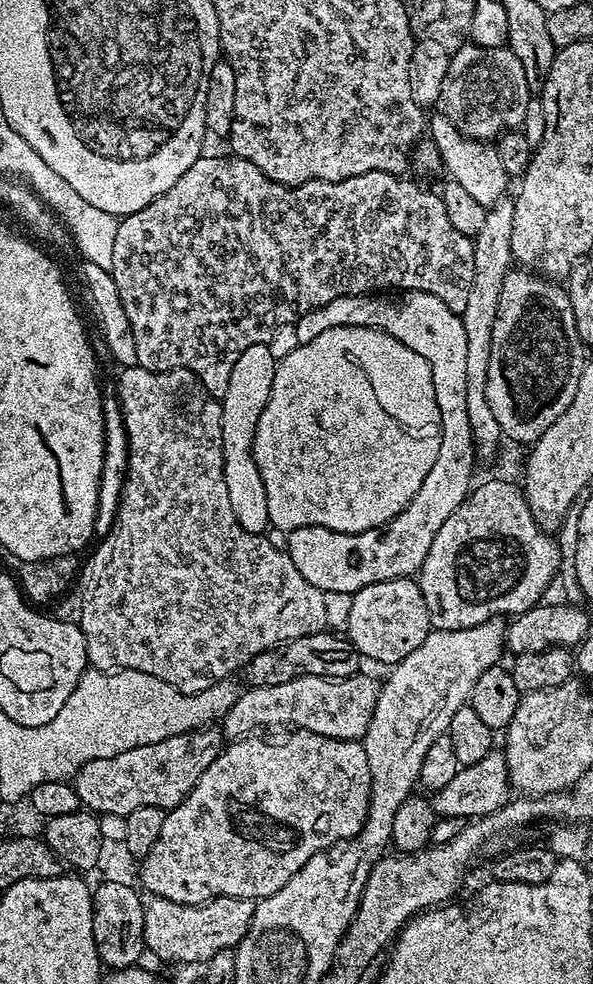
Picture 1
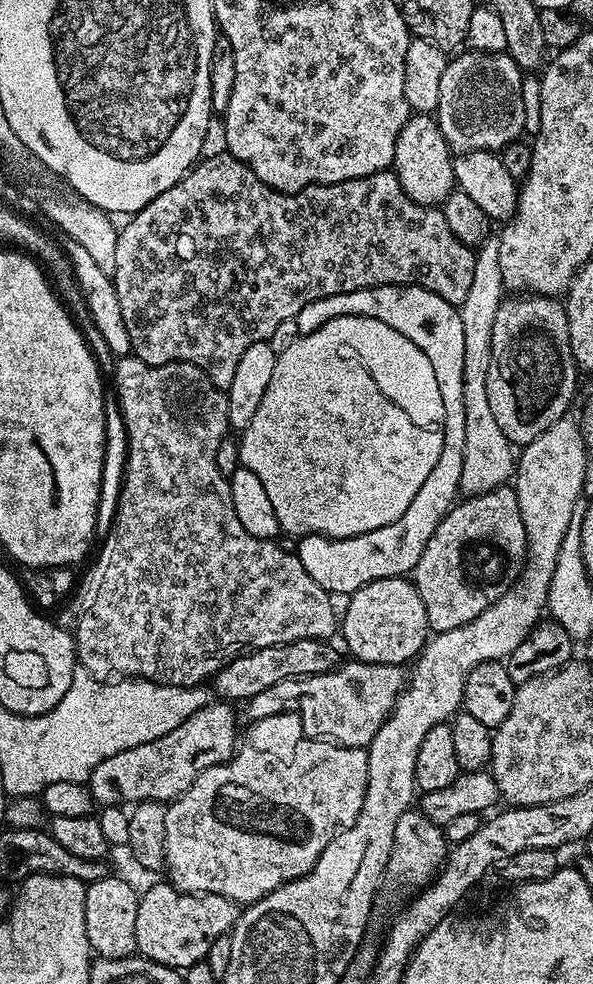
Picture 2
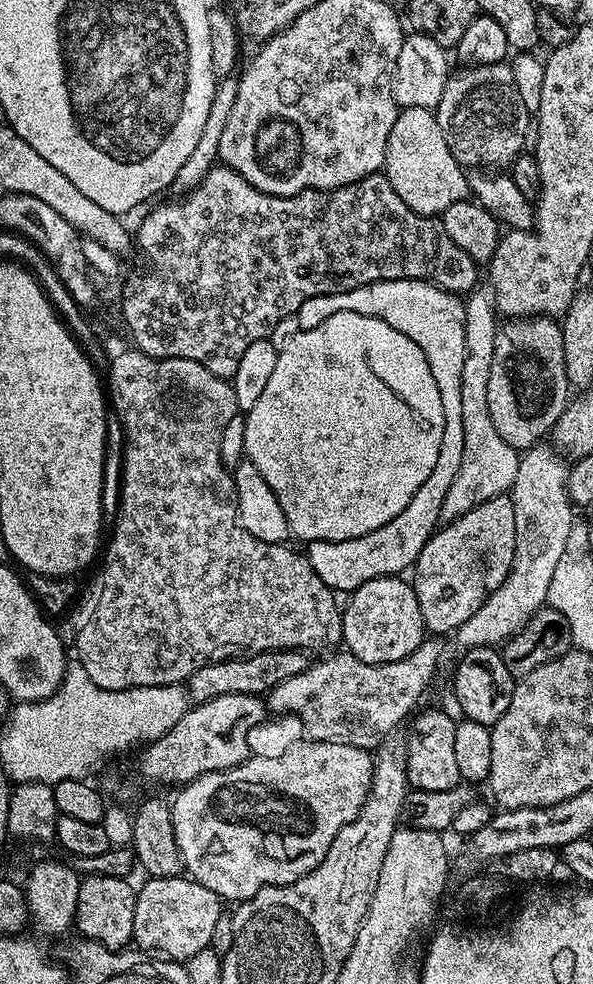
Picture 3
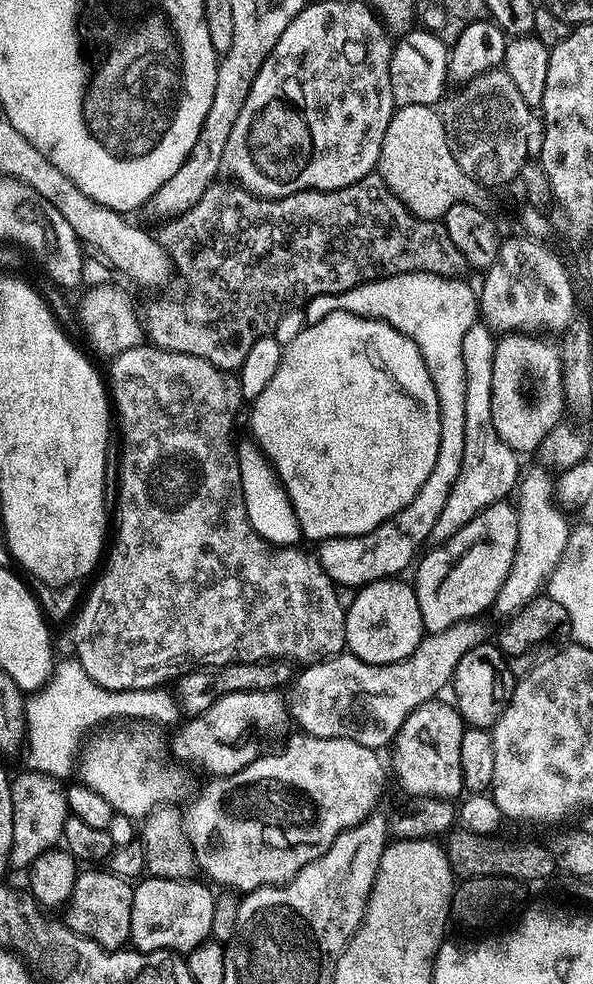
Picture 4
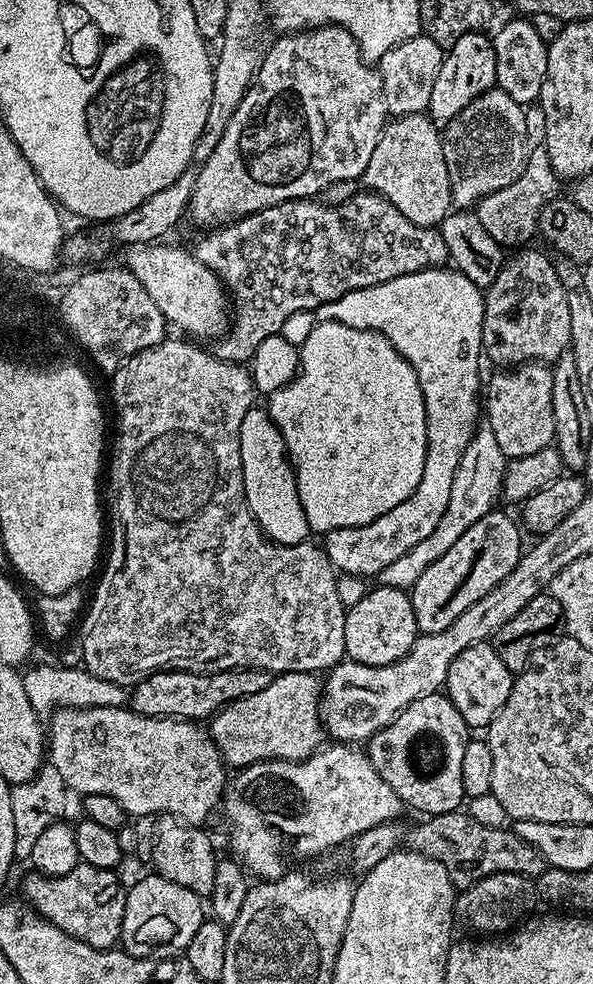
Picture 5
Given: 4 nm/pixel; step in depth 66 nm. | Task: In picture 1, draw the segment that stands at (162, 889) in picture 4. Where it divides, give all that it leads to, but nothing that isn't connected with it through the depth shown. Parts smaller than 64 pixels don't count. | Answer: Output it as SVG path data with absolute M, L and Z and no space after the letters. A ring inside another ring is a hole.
M161 896L149 899L144 905L144 946L160 960L173 960L176 964L203 965L219 951L235 949L242 942L246 930L252 927L256 904L233 896L215 896L204 904L179 904Z

